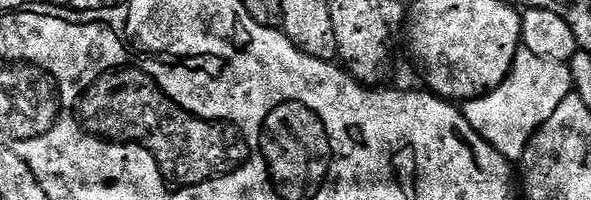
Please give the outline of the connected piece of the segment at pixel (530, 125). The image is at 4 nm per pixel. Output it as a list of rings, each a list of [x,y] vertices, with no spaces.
[[[520,48],[507,79],[488,94],[462,103],[461,109],[465,120],[469,120],[471,127],[494,150],[501,152],[501,156],[508,160],[519,160],[541,124],[545,124],[545,120],[557,112],[557,104],[561,104],[561,100],[568,98],[572,92],[571,68],[568,63],[533,56],[533,52]]]

